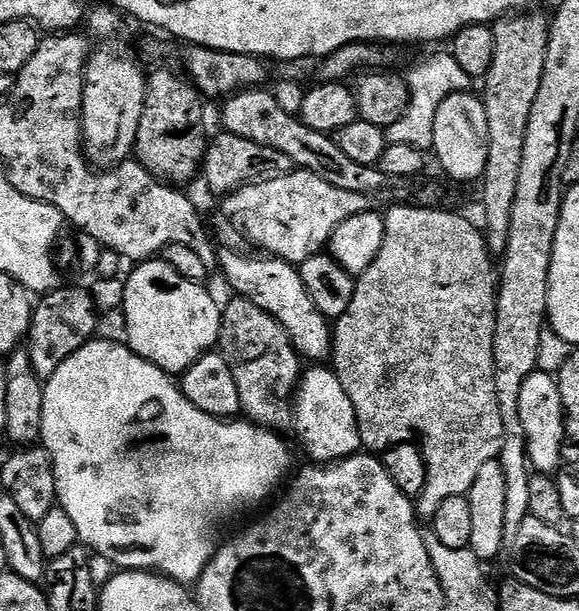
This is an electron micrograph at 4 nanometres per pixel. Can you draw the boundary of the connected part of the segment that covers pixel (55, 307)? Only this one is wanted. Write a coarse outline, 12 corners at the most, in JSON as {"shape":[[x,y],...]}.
{"shape":[[87,288],[53,289],[35,302],[26,348],[52,377],[97,336]]}

